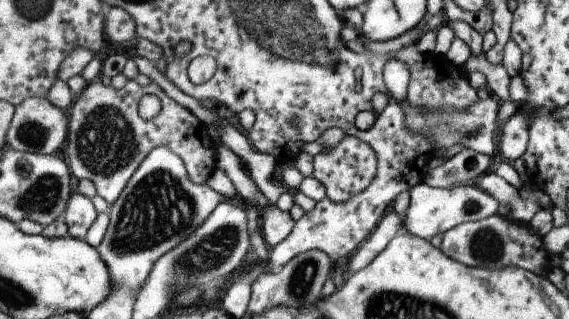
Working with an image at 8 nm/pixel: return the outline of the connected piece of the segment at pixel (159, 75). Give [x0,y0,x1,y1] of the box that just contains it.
[136,57,288,205]

